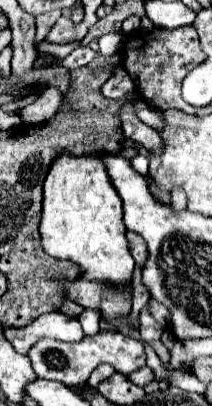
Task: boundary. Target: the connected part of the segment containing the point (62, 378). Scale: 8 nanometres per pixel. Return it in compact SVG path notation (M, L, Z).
M100 331L96 335L84 337L78 343L62 343L56 339L42 339L34 345L34 349L30 349L28 357L30 357L32 367L40 379L56 379L64 385L80 385L80 383L84 385L86 379L90 377L90 373L100 363L112 365L122 375L138 371L146 365L144 343L130 335L124 335L120 331Z

